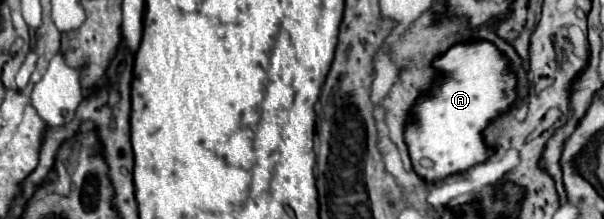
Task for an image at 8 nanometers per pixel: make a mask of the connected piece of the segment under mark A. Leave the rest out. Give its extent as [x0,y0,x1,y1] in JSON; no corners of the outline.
[406,42,516,182]

